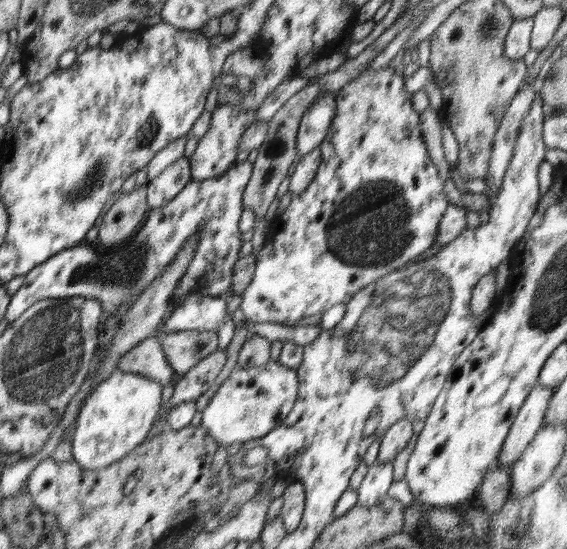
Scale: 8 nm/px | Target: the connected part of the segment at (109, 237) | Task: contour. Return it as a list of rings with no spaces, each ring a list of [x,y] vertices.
[[[146,185],[123,193],[102,216],[97,239],[108,247],[124,242],[139,229],[149,211]]]

